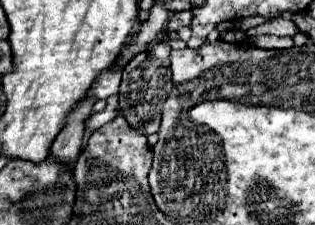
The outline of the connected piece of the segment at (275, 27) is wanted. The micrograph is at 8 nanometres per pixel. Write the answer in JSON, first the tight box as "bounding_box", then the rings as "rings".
{"bounding_box":[245,18,299,36],"rings":[[[273,18],[263,26],[257,28],[249,28],[245,34],[247,36],[259,36],[259,34],[273,34],[273,36],[295,36],[299,32],[299,28],[295,26],[293,20],[285,20],[285,18]]]}

